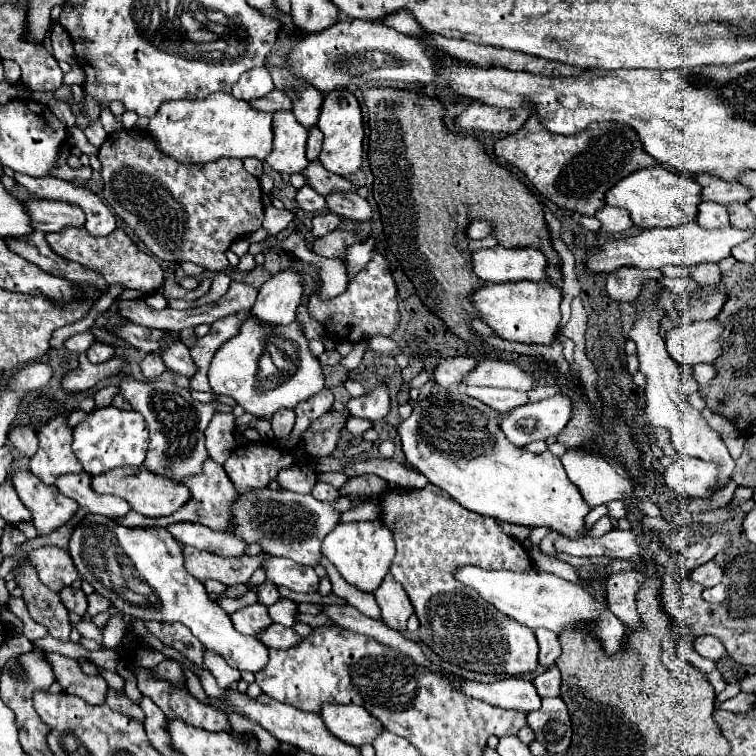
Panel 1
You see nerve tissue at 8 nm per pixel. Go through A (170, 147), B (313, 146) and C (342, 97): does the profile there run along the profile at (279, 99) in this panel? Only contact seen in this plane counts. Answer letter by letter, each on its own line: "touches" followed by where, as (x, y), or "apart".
A: touches (257, 110)
B: apart
C: apart

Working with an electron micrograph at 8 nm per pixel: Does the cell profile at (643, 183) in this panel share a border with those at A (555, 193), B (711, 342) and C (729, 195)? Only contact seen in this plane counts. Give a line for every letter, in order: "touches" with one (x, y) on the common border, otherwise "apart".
A: touches (624, 177)
B: apart
C: touches (699, 185)

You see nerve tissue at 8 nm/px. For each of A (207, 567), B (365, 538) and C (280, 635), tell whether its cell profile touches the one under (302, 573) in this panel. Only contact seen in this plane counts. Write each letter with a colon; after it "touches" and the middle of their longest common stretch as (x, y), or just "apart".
A: touches (263, 560)
B: apart
C: apart

